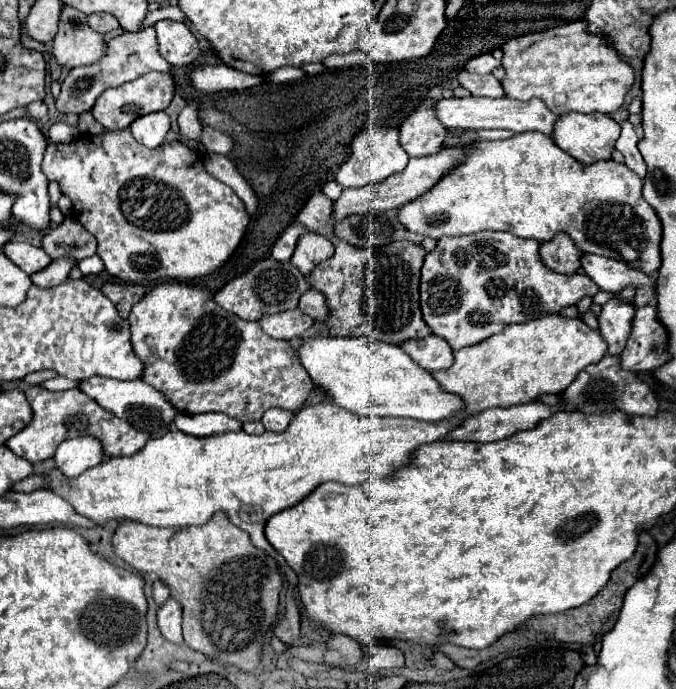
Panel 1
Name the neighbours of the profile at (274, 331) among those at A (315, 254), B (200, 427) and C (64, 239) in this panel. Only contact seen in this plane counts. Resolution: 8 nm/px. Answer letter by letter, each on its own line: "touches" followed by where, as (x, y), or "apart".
A: apart
B: apart
C: apart

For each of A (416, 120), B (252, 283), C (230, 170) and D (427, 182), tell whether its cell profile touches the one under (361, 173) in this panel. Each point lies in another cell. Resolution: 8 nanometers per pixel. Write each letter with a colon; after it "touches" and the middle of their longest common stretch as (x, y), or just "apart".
A: touches (402, 146)
B: apart
C: apart
D: touches (379, 181)

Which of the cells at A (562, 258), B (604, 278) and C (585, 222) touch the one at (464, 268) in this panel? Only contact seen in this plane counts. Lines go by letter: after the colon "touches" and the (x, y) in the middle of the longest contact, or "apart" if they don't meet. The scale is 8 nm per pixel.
A: touches (549, 267)
B: touches (593, 282)
C: touches (491, 230)

